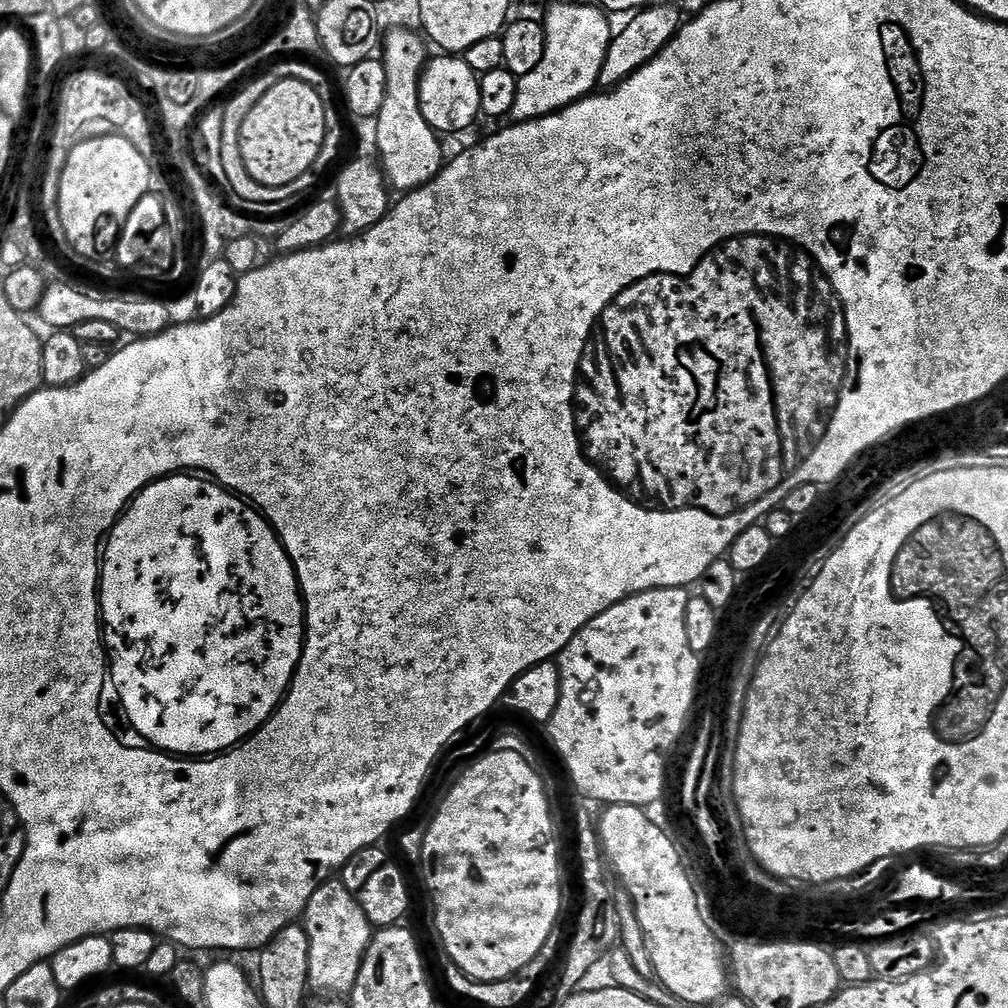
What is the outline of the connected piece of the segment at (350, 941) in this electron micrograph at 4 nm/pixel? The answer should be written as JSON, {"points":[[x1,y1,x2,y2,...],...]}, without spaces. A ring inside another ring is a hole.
{"points":[[325,882,310,898,302,917,306,934,310,938,310,974,308,983,320,994,335,994,344,998,349,995,358,982,358,970,366,950,370,946,374,929,366,918,362,906,346,890,342,882]]}

